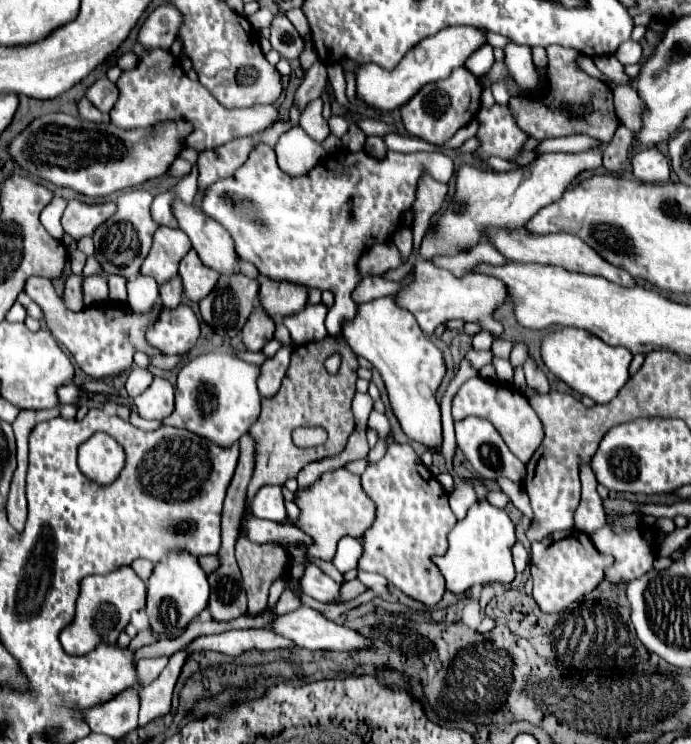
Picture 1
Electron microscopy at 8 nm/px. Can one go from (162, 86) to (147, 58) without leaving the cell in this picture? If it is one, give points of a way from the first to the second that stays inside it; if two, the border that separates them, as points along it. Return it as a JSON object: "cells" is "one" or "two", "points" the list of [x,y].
{"cells":"one","points":[[159,71]]}

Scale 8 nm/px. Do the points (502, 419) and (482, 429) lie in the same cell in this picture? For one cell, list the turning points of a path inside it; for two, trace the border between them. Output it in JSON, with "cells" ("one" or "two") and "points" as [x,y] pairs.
{"cells":"two","points":[[455,421],[459,422],[469,417],[489,420],[502,435],[509,450],[525,463]]}

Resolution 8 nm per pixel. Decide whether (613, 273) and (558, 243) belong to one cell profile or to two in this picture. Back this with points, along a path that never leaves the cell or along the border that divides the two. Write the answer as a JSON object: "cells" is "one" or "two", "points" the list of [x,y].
{"cells":"one","points":[[612,273]]}

